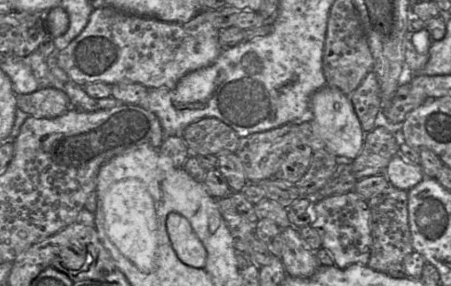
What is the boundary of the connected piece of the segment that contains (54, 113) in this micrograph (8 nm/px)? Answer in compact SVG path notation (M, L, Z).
M41 88L33 93L16 95L17 108L36 118L55 118L70 107L67 94L55 88Z

